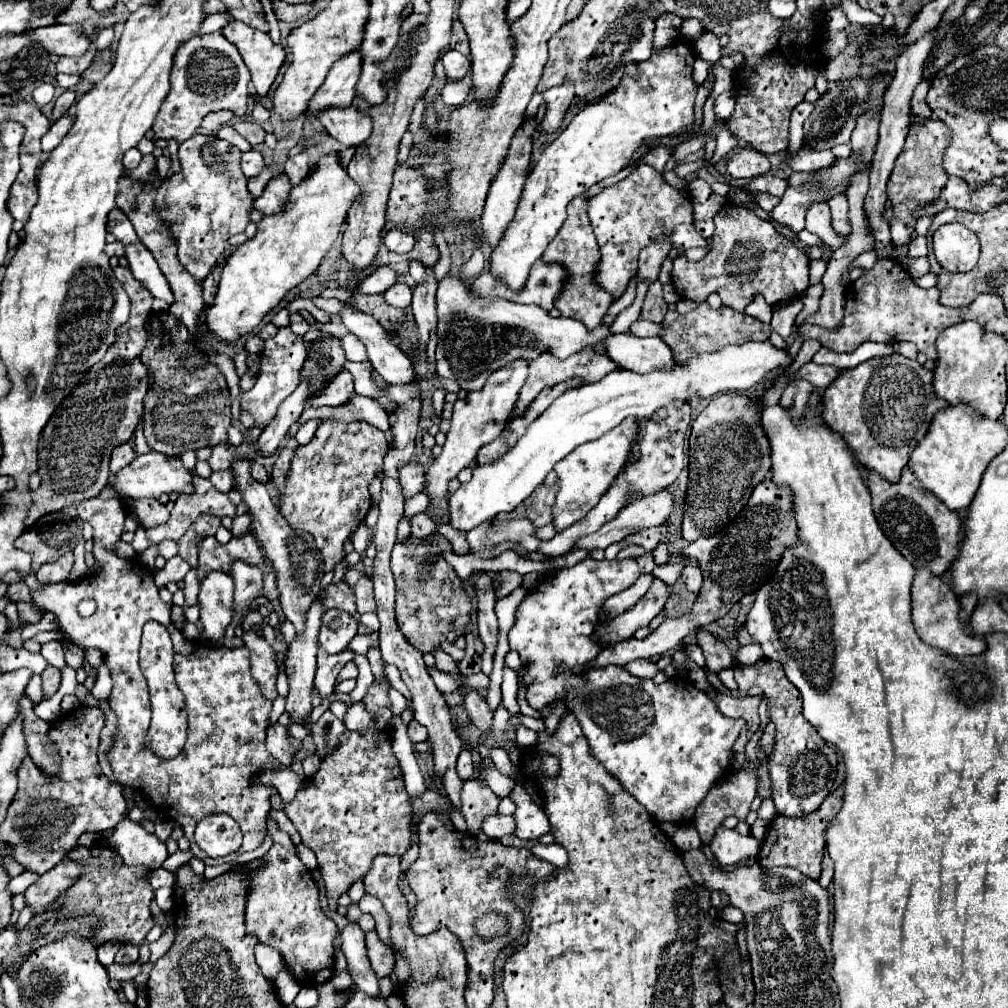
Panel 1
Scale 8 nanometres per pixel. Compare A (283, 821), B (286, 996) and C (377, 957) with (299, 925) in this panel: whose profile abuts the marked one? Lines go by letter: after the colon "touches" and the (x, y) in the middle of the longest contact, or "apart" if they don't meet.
A: touches (282, 830)
B: touches (294, 976)
C: apart

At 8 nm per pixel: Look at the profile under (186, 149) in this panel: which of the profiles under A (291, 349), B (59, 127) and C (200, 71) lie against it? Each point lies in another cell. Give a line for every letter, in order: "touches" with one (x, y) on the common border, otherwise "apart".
A: apart
B: apart
C: touches (187, 138)

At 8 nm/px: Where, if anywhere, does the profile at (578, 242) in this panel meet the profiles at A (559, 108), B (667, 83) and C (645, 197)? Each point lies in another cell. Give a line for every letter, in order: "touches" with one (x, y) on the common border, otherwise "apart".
A: apart
B: touches (563, 222)
C: touches (599, 253)

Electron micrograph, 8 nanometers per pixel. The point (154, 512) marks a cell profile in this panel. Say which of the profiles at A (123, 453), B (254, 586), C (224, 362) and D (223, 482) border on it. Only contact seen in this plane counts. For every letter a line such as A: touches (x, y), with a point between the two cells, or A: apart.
A: apart
B: apart
C: apart
D: apart

